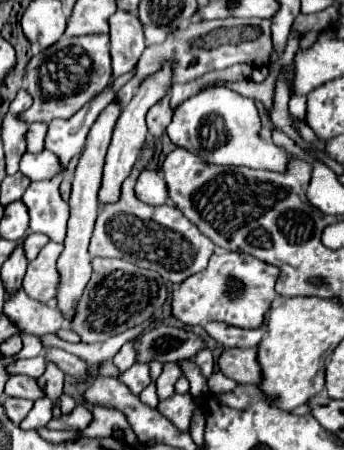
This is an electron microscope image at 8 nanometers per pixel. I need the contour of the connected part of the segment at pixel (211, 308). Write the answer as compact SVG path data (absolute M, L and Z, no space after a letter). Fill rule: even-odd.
M223 253L213 255L209 267L197 275L185 279L173 291L173 315L185 325L203 325L209 321L223 321L227 325L255 329L263 327L265 315L271 305L281 299L275 293L275 281L279 277L279 267L267 265L251 255L243 253ZM231 283L237 283L237 291Z

